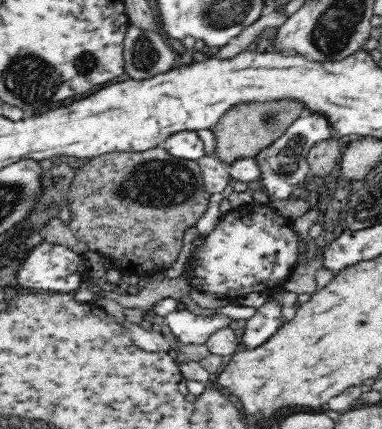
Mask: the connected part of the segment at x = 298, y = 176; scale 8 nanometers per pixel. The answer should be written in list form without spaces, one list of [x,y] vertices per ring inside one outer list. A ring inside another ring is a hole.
[[[310,112],[308,116],[301,116],[289,125],[289,128],[270,145],[267,145],[254,158],[260,168],[259,184],[265,188],[270,200],[288,199],[290,194],[298,189],[299,184],[309,176],[308,160],[309,149],[320,140],[336,137],[326,116]]]

